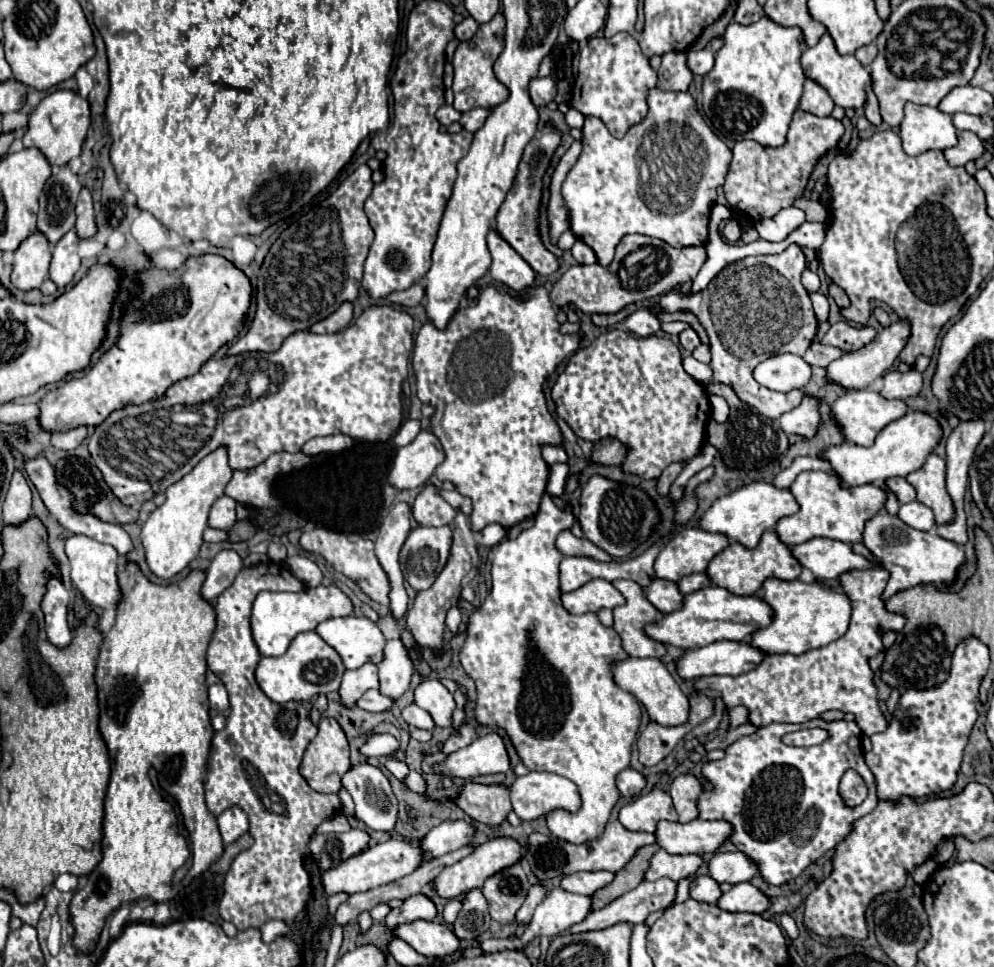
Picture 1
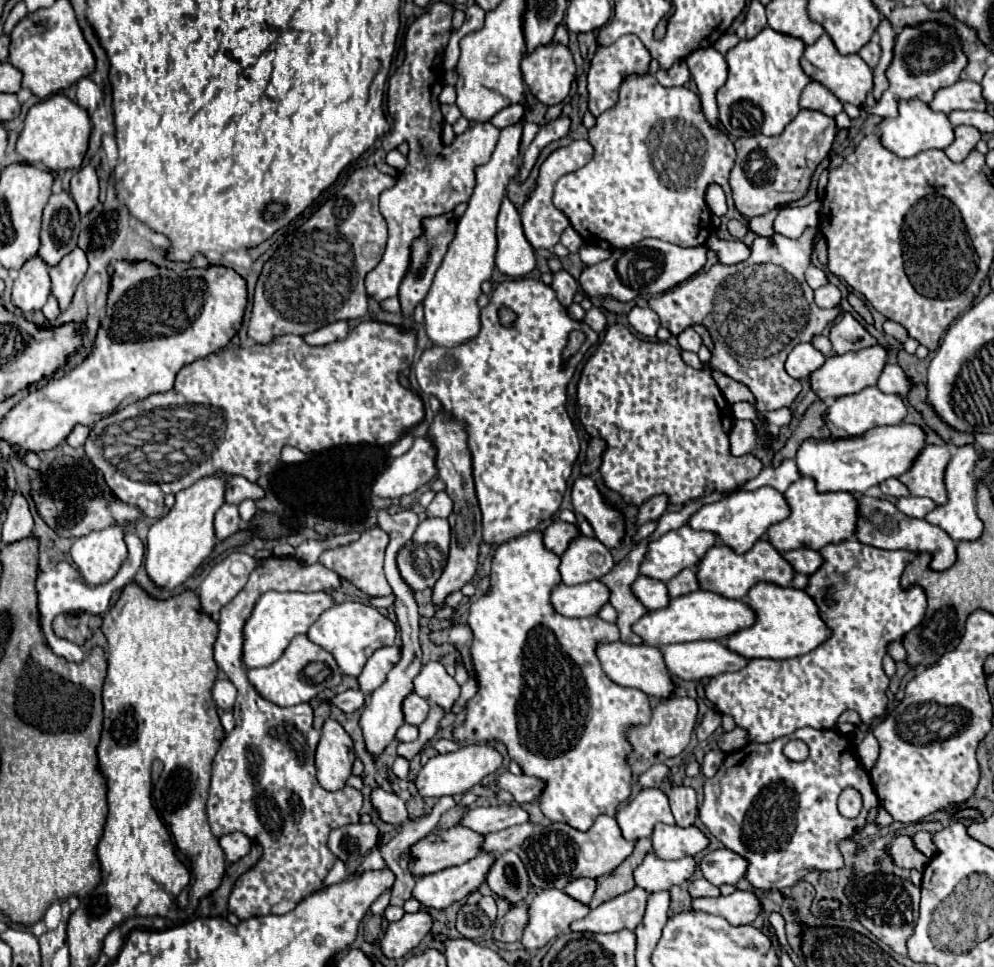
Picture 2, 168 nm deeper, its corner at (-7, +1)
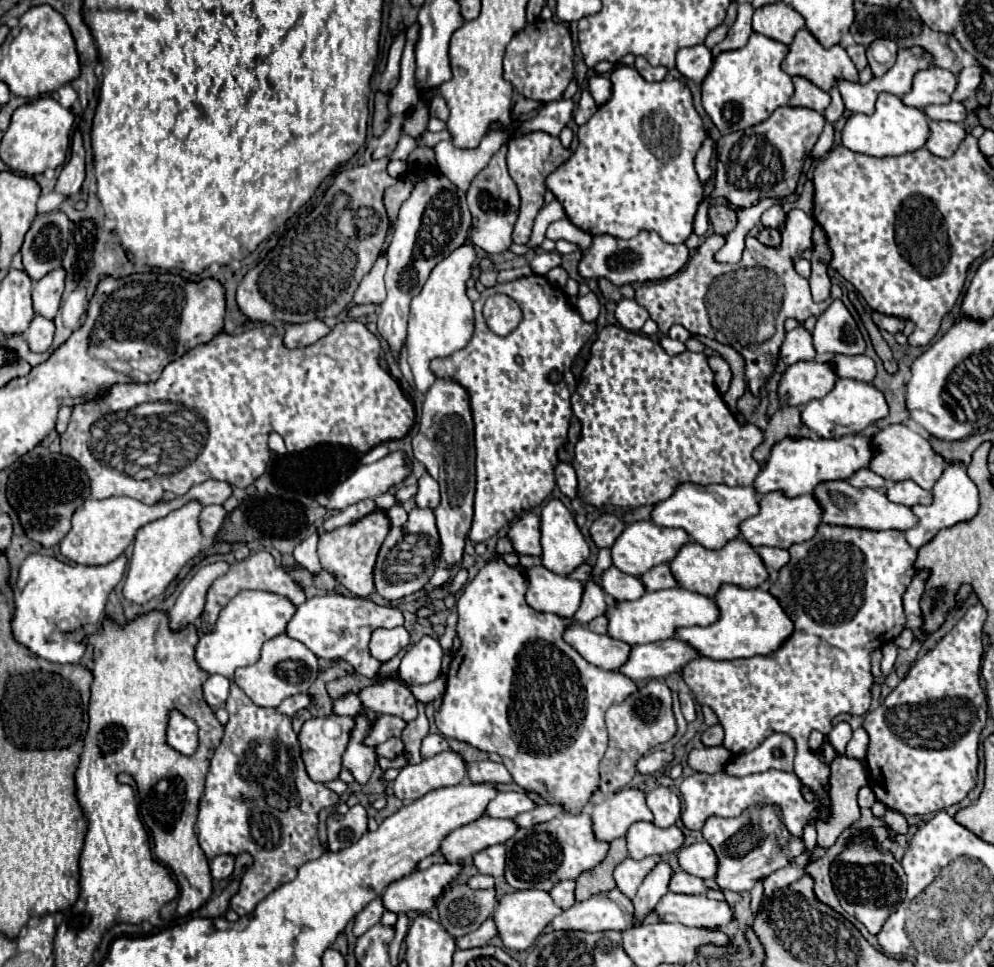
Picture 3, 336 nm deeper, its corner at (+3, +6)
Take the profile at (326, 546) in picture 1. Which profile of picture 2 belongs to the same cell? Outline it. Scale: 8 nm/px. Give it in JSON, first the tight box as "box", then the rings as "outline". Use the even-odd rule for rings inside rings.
{"box":[319,528,391,596],"outline":[[[373,528],[373,530],[365,532],[365,534],[361,534],[359,540],[355,540],[355,542],[351,542],[347,546],[325,550],[321,554],[319,562],[323,566],[331,568],[341,578],[345,578],[347,582],[351,582],[355,588],[359,588],[367,596],[389,596],[391,586],[387,584],[385,574],[383,574],[383,554],[385,554],[387,544],[389,544],[389,536],[381,528]]]}

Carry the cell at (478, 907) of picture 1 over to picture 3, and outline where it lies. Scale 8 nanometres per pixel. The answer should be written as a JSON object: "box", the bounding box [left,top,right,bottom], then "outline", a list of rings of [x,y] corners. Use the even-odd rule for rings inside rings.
{"box":[437,883,495,937],"outline":[[[451,883],[437,901],[439,921],[453,937],[463,937],[491,917],[495,903],[493,887],[475,891],[467,883]]]}

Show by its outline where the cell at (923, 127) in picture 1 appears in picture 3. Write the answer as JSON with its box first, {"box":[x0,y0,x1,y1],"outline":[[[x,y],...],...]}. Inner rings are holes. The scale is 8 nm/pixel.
{"box":[843,93,929,157],"outline":[[[881,93],[877,97],[873,115],[851,115],[843,127],[843,145],[863,155],[871,157],[887,157],[887,155],[903,155],[915,149],[921,149],[929,137],[927,115],[921,109],[907,107],[897,95]]]}

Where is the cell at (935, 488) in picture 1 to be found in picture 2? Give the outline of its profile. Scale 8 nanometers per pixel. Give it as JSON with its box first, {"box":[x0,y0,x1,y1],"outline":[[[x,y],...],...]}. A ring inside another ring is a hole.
{"box":[899,444,949,504],"outline":[[[927,444],[917,456],[913,468],[899,476],[899,480],[911,490],[913,496],[931,498],[935,504],[947,502],[945,490],[945,468],[949,464],[949,450],[945,446]]]}

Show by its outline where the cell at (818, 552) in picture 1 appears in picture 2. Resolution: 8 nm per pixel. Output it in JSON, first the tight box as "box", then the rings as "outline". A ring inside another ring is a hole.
{"box":[781,548,823,574],"outline":[[[797,548],[791,552],[783,552],[781,556],[791,562],[795,572],[801,572],[801,574],[817,572],[823,566],[823,556],[819,556],[819,552],[811,548]]]}

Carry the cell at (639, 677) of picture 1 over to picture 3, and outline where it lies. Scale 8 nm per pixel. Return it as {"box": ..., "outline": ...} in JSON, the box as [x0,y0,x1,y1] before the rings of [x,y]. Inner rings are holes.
{"box":[563,625,631,671],"outline":[[[569,625],[563,631],[563,639],[591,665],[605,671],[617,671],[631,651],[631,645],[607,635],[593,633],[581,625]]]}

